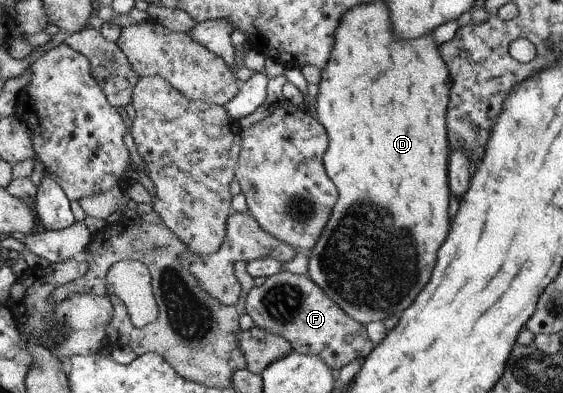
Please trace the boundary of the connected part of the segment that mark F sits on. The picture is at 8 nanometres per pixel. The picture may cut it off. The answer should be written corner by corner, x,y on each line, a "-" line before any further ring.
281,271
269,276
262,286
254,286
247,296
247,315
253,318
255,327
269,333
282,336
292,346
292,350
303,354
321,356
333,368
340,370
355,359
366,358
375,345
368,337
366,325
361,324
354,317
349,316
318,284
310,279
307,274
299,275
289,271

